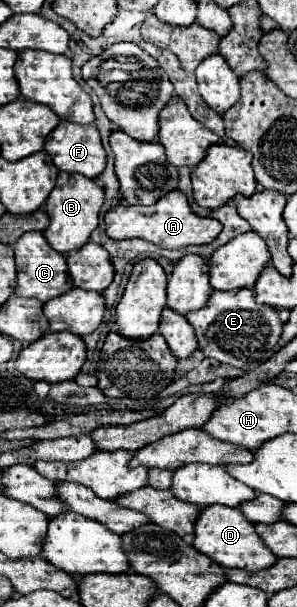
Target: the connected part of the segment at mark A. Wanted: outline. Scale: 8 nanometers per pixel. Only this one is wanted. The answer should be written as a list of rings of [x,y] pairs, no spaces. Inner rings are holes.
[[[170,191],[168,195],[164,195],[158,203],[154,203],[150,207],[118,205],[106,213],[104,221],[106,221],[106,233],[112,239],[118,239],[118,241],[146,239],[164,249],[206,245],[206,243],[212,243],[222,231],[222,223],[218,223],[216,219],[204,219],[204,217],[198,217],[196,213],[192,213],[192,209],[186,201],[186,195],[180,191]]]

